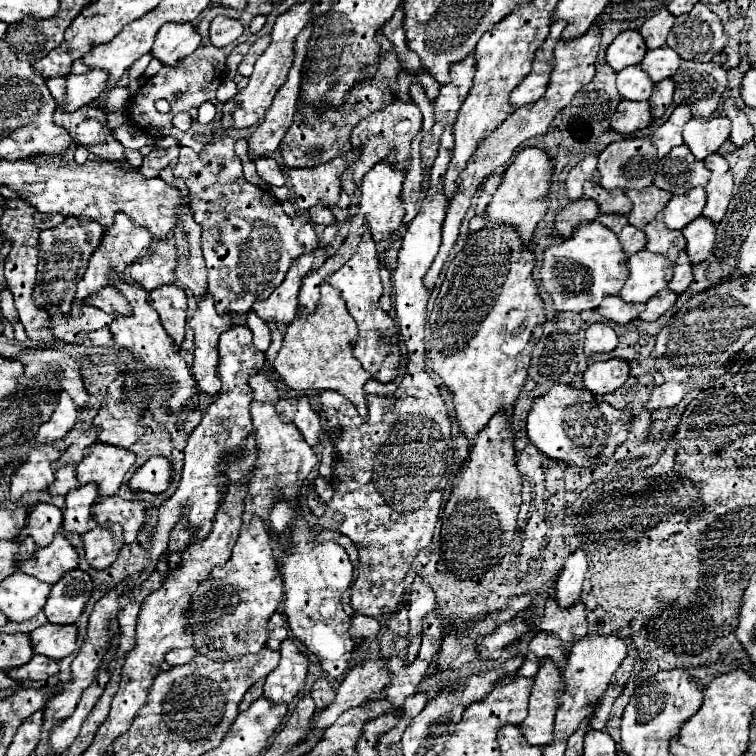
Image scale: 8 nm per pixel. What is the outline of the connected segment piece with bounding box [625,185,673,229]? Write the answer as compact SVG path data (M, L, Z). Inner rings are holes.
M651 185L647 189L641 189L641 191L637 191L637 189L625 191L625 195L633 203L633 209L627 215L627 219L637 229L643 229L649 221L653 221L655 215L659 211L663 211L667 201L673 197L669 191L663 191L663 189L655 187L655 185Z

